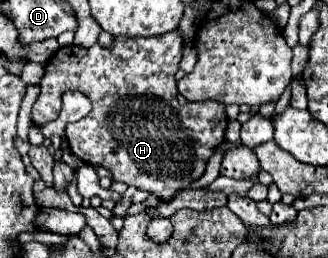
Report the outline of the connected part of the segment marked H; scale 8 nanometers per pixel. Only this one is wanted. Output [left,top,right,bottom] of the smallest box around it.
[32,30,228,200]

